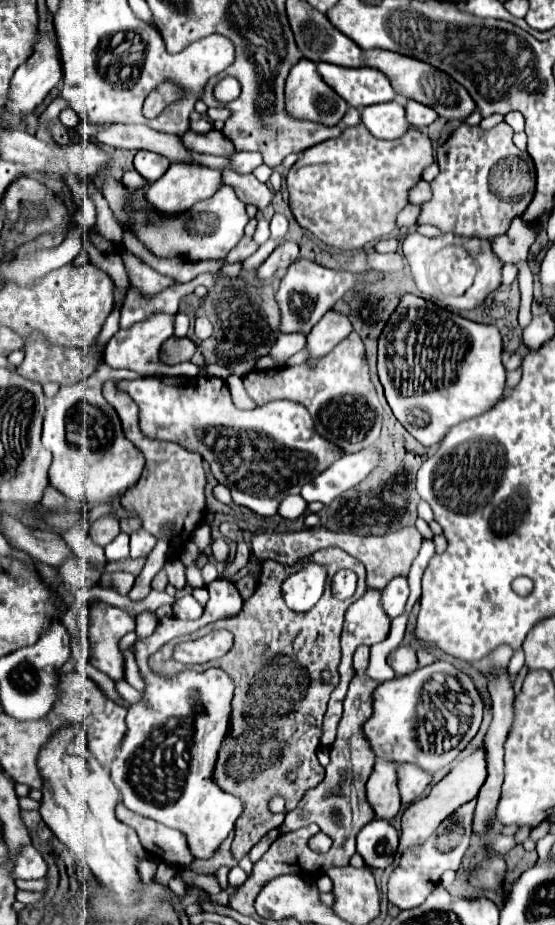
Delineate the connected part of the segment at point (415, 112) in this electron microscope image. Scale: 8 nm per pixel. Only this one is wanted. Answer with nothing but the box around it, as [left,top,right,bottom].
[405,100,437,128]

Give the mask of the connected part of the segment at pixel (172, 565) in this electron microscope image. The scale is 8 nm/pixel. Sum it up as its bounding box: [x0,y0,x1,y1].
[164,559,185,590]

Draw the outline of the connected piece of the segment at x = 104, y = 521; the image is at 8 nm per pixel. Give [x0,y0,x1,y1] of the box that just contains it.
[91,514,119,546]

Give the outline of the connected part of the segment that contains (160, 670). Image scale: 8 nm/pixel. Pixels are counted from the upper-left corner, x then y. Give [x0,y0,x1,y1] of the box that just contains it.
[149,640,187,676]

